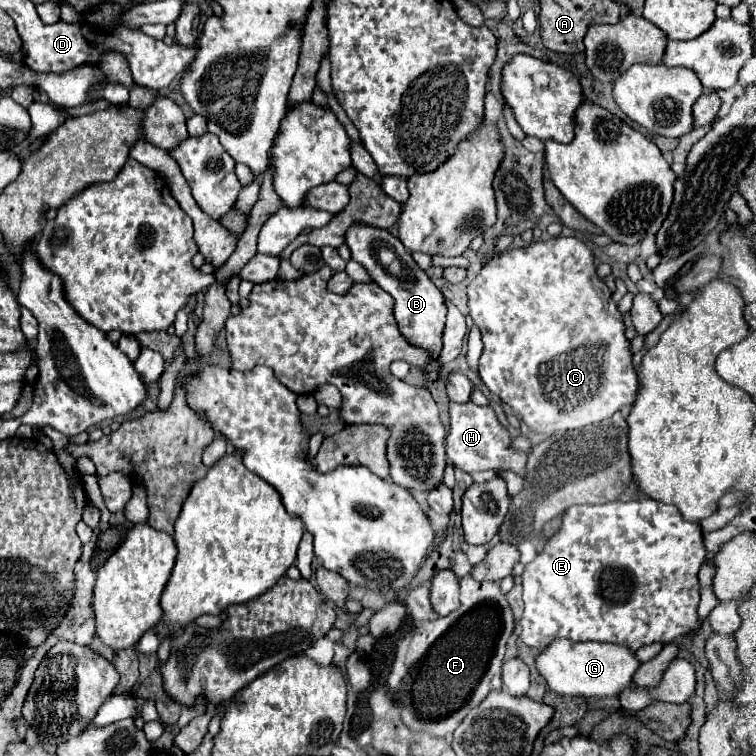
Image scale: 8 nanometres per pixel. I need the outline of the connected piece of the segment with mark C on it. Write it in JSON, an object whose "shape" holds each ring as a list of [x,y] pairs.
{"shape":[[[557,236],[547,242],[535,242],[529,244],[527,248],[519,250],[505,250],[499,258],[491,260],[485,264],[475,280],[469,284],[469,310],[473,322],[481,328],[483,336],[483,354],[479,358],[479,376],[493,392],[499,396],[505,404],[509,404],[515,414],[533,430],[533,432],[545,432],[545,434],[555,434],[561,430],[575,430],[583,428],[601,420],[611,418],[617,410],[623,406],[629,406],[637,398],[639,390],[639,376],[631,364],[631,352],[629,352],[629,342],[625,338],[625,326],[623,326],[623,316],[617,310],[617,306],[611,302],[611,292],[607,290],[605,282],[601,282],[595,274],[595,262],[593,262],[593,252],[577,238],[571,236]]]}

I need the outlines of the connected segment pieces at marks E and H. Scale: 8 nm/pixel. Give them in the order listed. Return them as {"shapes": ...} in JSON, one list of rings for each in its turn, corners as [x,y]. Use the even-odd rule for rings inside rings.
{"shapes":[[[[651,498],[645,500],[631,500],[631,502],[609,502],[609,504],[597,504],[597,506],[571,506],[563,514],[563,524],[555,532],[555,536],[547,542],[545,550],[537,554],[533,562],[525,566],[523,572],[523,602],[525,602],[525,612],[519,620],[521,624],[521,640],[537,650],[543,650],[543,646],[549,646],[555,642],[555,638],[571,638],[573,642],[585,642],[585,640],[597,640],[597,642],[613,642],[613,644],[629,644],[631,650],[639,650],[647,644],[661,642],[669,644],[685,634],[695,632],[701,626],[701,618],[697,614],[699,606],[699,578],[697,572],[705,560],[705,546],[703,546],[703,532],[699,522],[687,522],[681,518],[679,510],[675,506],[667,506],[663,502],[655,502]]],[[[451,402],[451,432],[447,436],[445,448],[447,448],[447,456],[457,468],[469,474],[495,470],[495,468],[507,468],[523,476],[527,456],[521,452],[513,452],[509,444],[511,444],[509,432],[505,430],[505,426],[501,426],[491,406],[477,406],[473,402],[467,402],[467,404]]]]}

